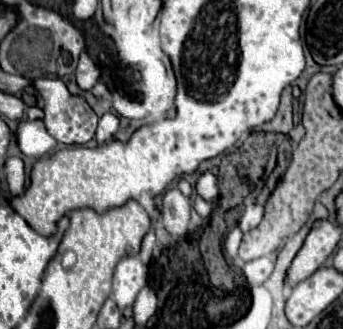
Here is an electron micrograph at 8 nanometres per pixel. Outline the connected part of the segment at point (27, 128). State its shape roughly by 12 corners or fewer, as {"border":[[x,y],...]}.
{"border":[[42,120],[20,122],[22,154],[42,158],[56,146]]}

